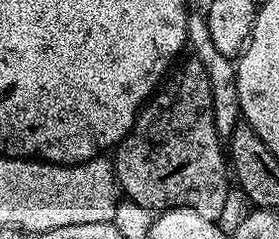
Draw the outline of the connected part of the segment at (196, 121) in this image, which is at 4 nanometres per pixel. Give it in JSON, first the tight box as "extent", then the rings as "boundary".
{"extent":[115,58,230,221],"boundary":[[[188,58],[188,61],[184,65],[182,64],[167,77],[166,86],[161,87],[141,107],[134,126],[115,149],[116,179],[123,195],[142,206],[153,210],[189,208],[198,210],[198,214],[202,214],[202,218],[219,221],[224,207],[228,204],[228,180],[230,184],[230,168],[226,163],[226,148],[214,126],[210,82],[206,78],[206,70],[202,66],[202,62],[198,62],[195,58]]]}

